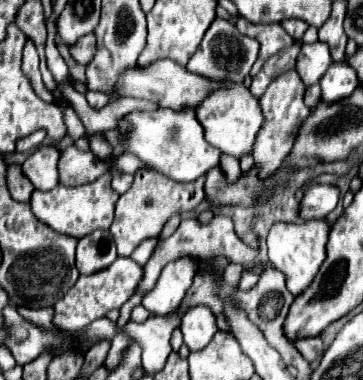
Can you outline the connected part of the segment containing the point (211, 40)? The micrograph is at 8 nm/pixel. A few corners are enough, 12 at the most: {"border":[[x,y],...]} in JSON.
{"border":[[216,18],[186,70],[244,82],[260,44]]}

